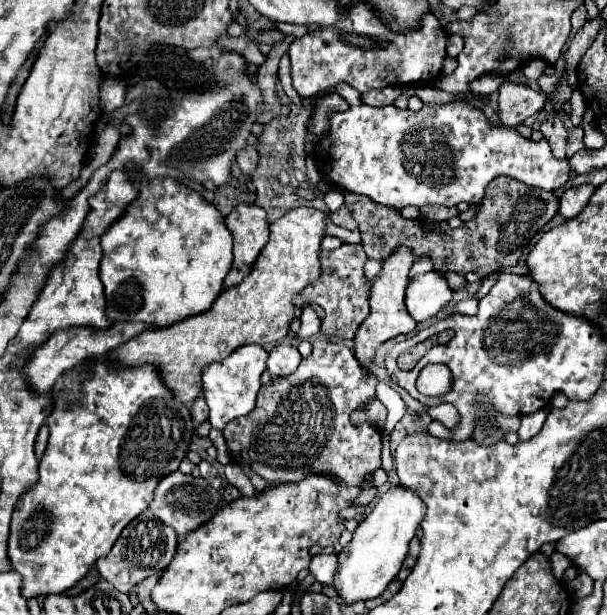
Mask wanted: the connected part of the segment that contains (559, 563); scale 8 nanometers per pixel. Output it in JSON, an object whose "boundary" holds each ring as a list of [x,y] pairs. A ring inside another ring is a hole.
{"boundary":[[[556,552],[550,556],[550,562],[552,562],[552,574],[554,574],[556,578],[562,578],[564,570],[570,568],[570,562],[564,560],[564,556],[562,556],[562,554],[556,554]]]}

